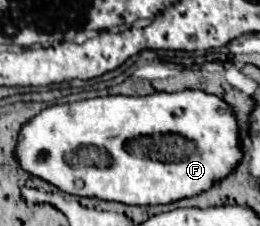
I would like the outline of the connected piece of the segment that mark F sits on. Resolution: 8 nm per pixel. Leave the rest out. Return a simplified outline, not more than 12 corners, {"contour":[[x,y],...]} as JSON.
{"contour":[[204,91],[46,107],[22,169],[66,193],[168,205],[244,157]]}

